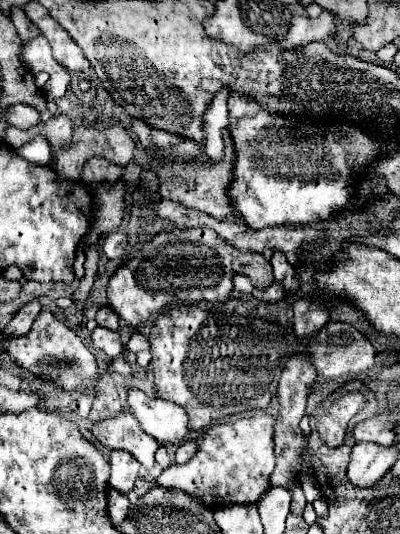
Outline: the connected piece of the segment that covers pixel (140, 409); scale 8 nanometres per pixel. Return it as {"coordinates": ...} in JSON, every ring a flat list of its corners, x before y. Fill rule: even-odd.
{"coordinates":[[133,389,133,397,129,397,129,407,141,427,159,443,181,443,191,431,185,409,171,401,155,399,145,395,143,391]]}

